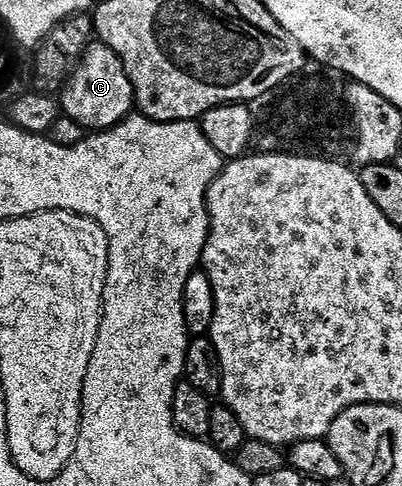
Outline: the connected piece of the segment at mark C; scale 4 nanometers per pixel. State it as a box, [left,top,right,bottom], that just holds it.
[58,42,136,130]

